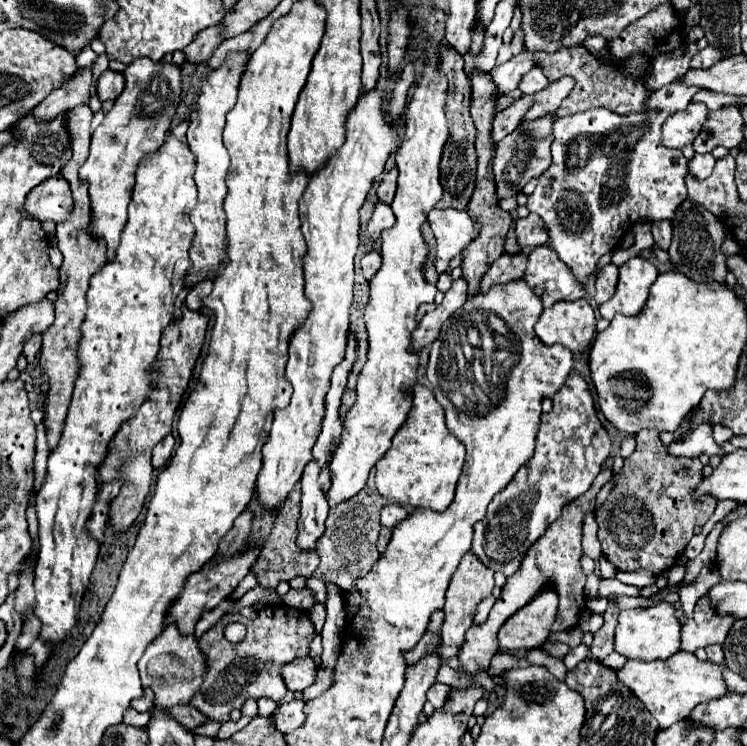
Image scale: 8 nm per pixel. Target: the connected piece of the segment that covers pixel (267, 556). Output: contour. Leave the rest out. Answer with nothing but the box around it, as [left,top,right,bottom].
[252,485,318,589]

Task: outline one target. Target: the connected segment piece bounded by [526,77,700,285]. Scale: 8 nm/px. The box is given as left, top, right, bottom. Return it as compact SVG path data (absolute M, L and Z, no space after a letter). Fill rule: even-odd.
M678 77L652 93L644 113L630 113L628 117L620 117L608 109L588 109L584 113L554 121L552 165L544 171L544 175L540 175L534 193L526 201L526 207L530 213L540 215L550 233L552 249L570 267L580 285L586 285L590 275L596 273L598 259L620 243L628 225L634 225L640 219L672 219L678 205L686 199L684 179L688 161L684 159L682 151L666 149L660 145L660 129L672 113L686 109L698 91L700 89L682 85Z

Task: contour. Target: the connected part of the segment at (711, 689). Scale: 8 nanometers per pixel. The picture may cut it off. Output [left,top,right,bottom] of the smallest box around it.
[616,651,728,729]

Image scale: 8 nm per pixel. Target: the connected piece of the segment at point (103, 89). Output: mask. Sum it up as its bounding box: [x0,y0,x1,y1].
[96,69,124,101]

